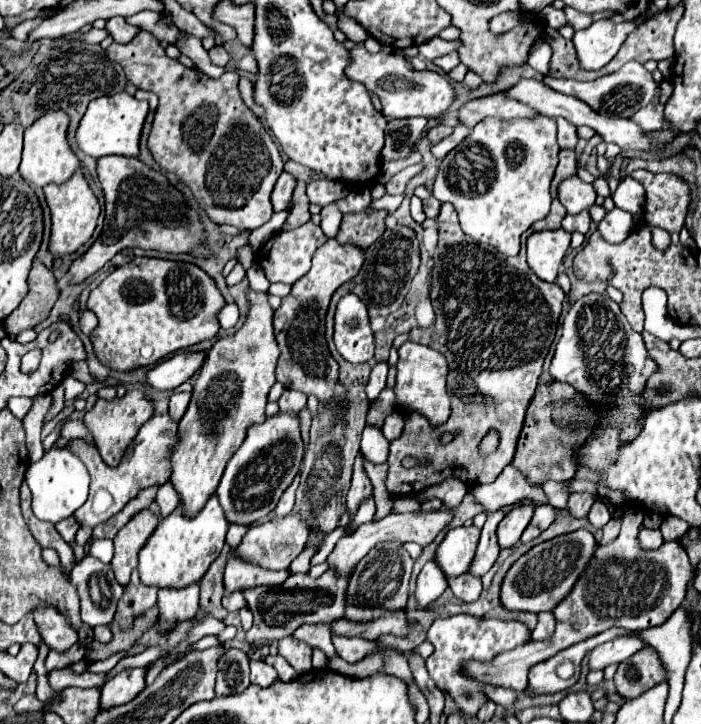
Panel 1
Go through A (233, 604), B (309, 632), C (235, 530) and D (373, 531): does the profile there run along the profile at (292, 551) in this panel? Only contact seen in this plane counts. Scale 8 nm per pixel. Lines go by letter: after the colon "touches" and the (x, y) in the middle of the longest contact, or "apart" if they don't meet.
A: apart
B: apart
C: touches (241, 540)
D: apart

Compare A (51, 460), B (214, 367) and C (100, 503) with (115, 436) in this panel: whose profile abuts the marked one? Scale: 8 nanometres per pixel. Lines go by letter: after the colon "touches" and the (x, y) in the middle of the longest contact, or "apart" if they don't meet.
A: apart
B: apart
C: touches (126, 449)

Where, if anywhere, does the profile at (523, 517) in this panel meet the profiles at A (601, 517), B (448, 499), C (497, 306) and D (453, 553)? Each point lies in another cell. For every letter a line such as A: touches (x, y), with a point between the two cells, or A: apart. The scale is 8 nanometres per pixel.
A: apart
B: apart
C: apart
D: apart

